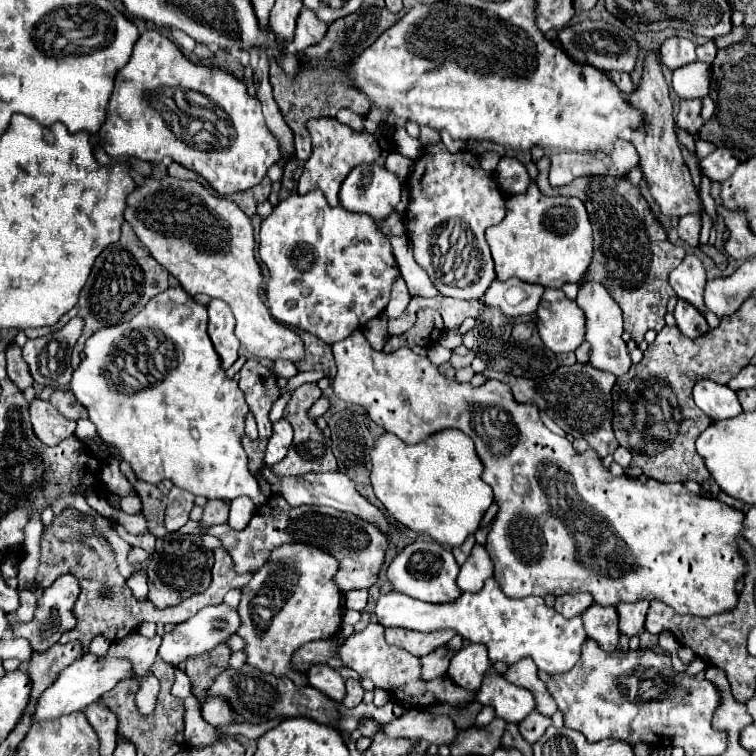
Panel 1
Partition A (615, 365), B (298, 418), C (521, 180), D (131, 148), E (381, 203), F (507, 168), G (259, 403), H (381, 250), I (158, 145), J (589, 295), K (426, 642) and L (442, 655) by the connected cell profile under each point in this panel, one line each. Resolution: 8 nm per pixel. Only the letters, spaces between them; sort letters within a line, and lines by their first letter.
A J
B
C F
D I
E
G
H
K
L

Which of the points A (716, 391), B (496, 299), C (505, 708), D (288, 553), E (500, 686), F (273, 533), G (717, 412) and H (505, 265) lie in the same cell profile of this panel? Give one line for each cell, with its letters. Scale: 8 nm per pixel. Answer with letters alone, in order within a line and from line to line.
A G
B
C E
D
F
H

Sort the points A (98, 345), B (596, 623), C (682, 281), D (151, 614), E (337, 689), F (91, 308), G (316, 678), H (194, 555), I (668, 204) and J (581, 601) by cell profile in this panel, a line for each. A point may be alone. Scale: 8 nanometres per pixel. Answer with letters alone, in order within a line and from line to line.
A
B
C
D
E G
F
H
I
J

